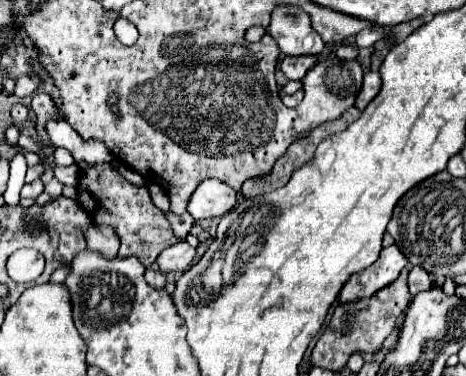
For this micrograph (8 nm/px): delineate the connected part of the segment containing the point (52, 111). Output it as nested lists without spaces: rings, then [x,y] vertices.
[[[35,93],[35,95],[33,95],[33,101],[31,101],[31,109],[33,109],[35,115],[37,115],[37,139],[39,139],[43,145],[55,149],[55,145],[51,143],[51,139],[49,139],[49,135],[47,135],[45,123],[49,123],[49,121],[61,121],[61,119],[63,119],[61,109],[55,105],[53,97],[47,95],[47,93]]]

